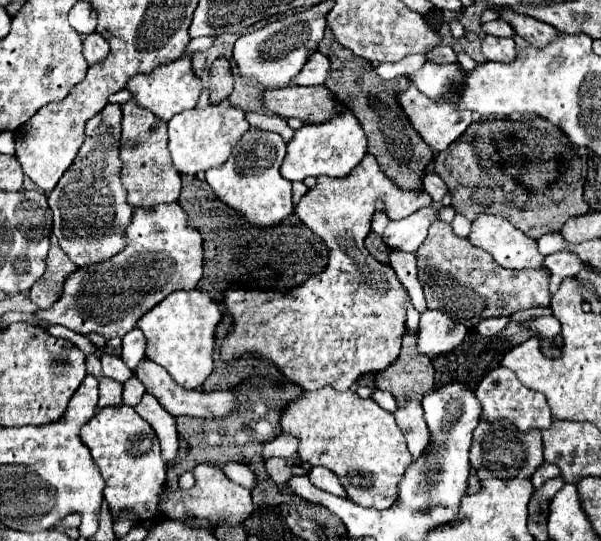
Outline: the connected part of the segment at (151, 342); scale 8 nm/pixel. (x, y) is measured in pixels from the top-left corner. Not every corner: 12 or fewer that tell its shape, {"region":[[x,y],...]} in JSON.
{"region":[[174,291],[138,321],[146,357],[178,385],[212,373],[222,313],[204,291]]}

